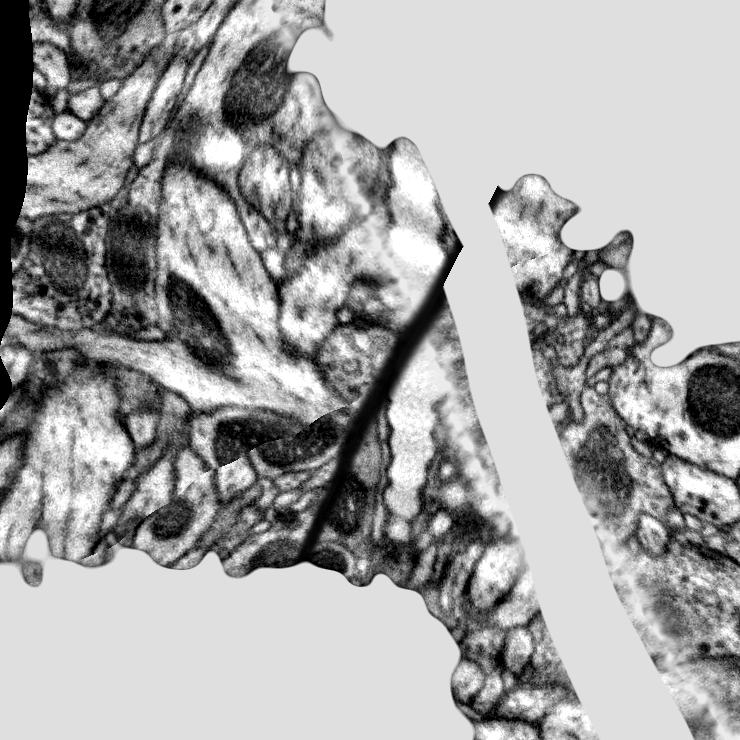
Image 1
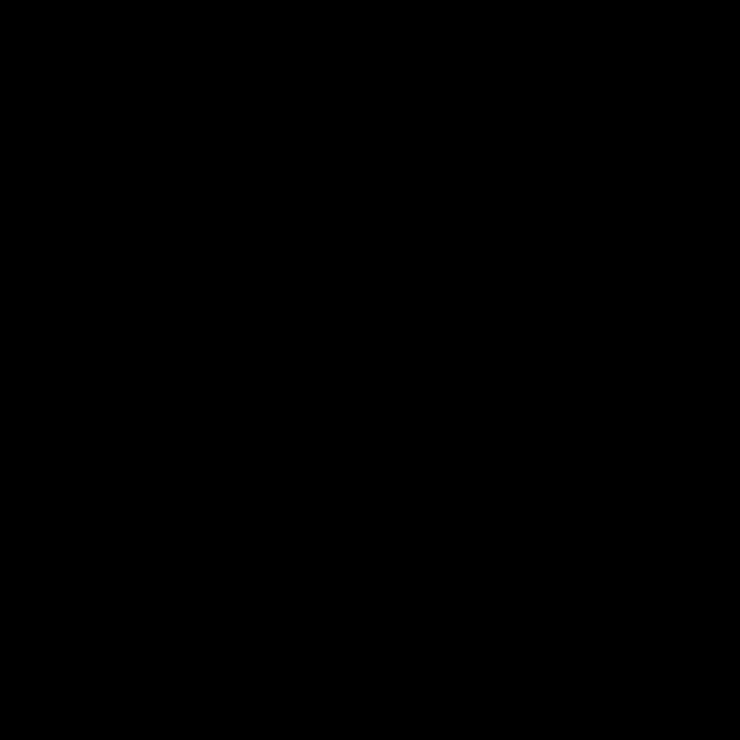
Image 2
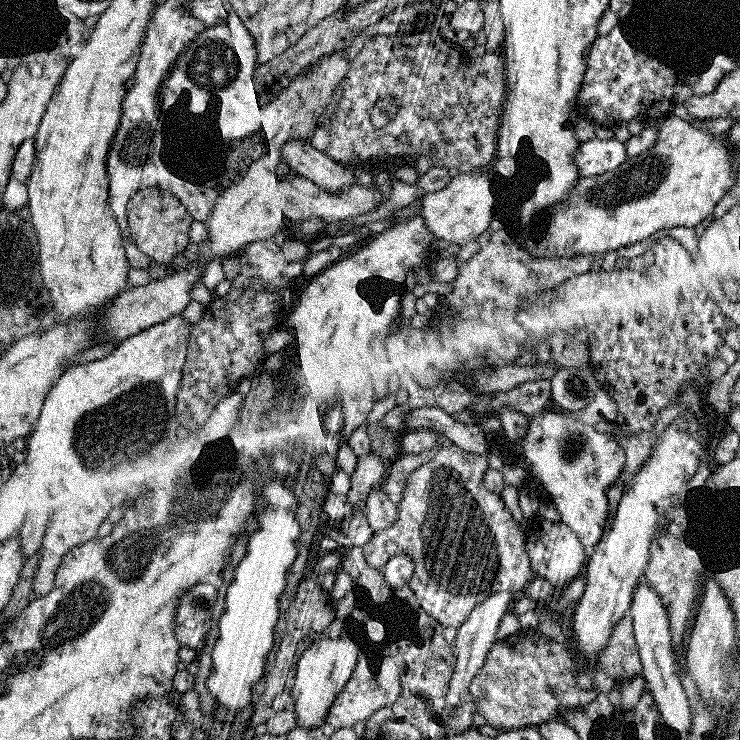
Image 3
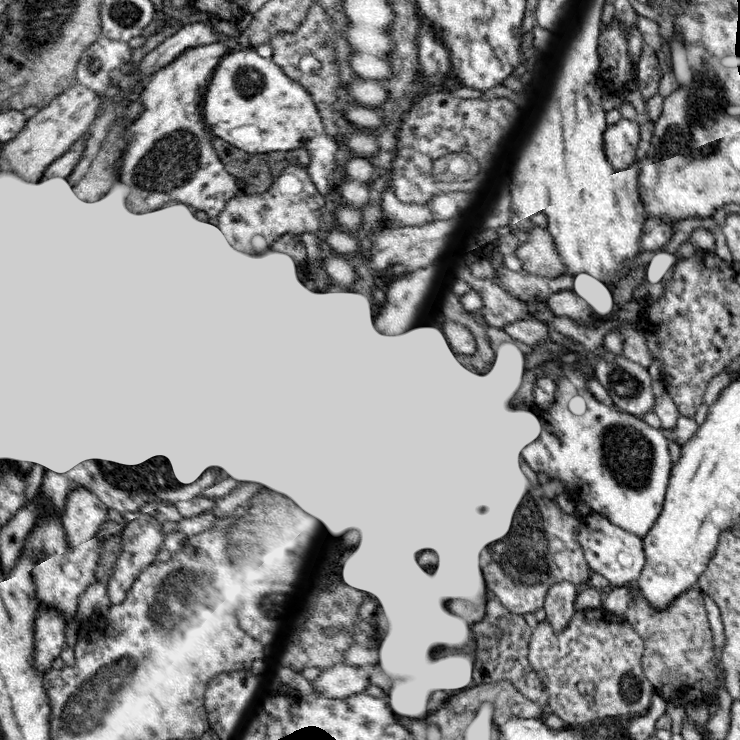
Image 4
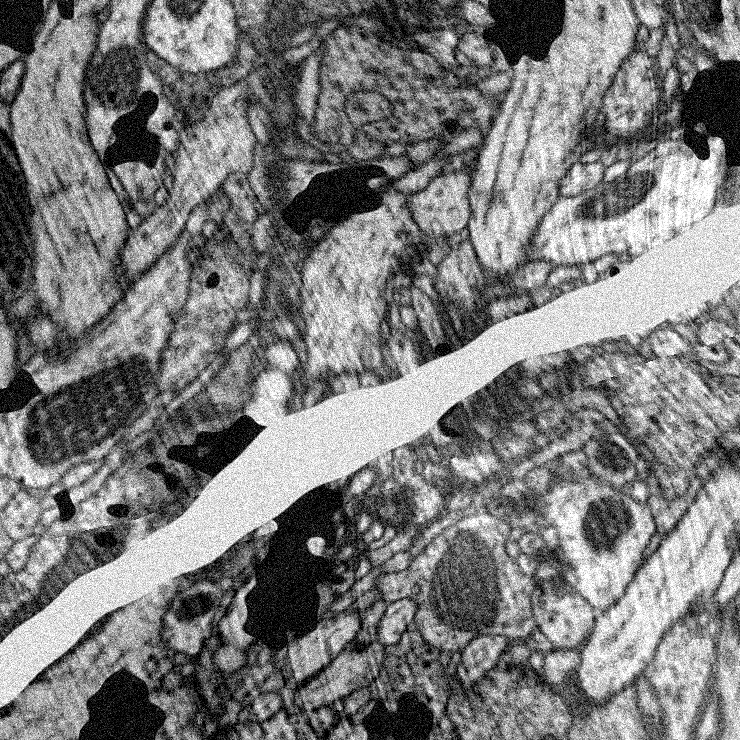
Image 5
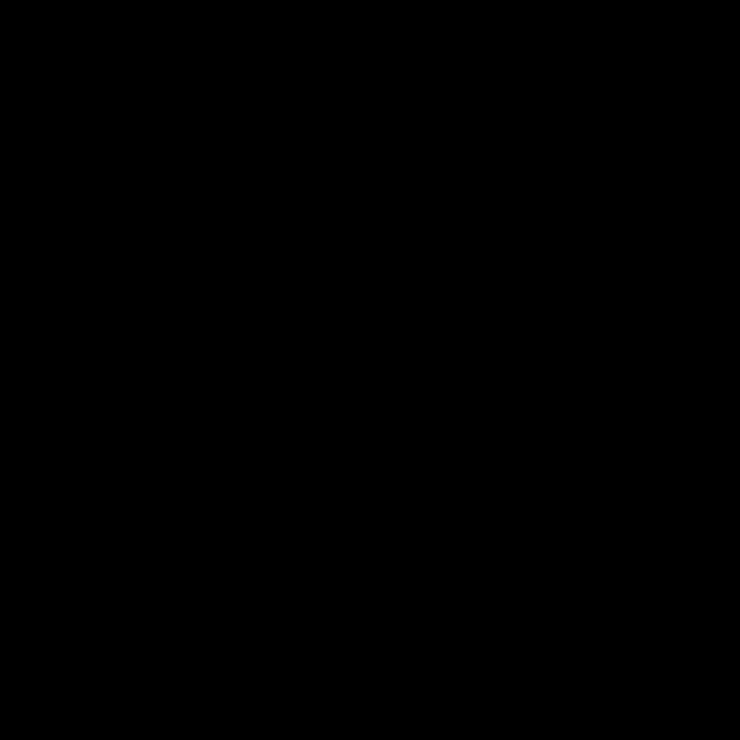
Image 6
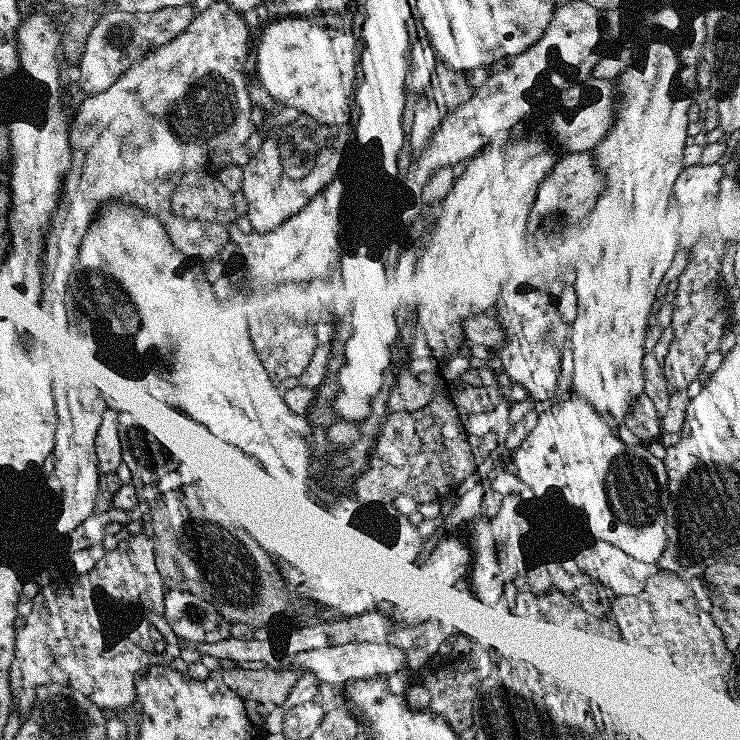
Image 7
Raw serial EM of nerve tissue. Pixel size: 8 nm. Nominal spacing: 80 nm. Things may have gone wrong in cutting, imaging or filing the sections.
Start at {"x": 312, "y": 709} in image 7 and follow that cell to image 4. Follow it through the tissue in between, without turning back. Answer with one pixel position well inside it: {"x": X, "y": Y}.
{"x": 339, "y": 681}

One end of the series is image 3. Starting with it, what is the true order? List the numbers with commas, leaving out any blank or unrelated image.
3, 5, 4, 1, 7

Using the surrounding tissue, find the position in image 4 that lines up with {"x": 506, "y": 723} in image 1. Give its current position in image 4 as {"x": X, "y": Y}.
{"x": 449, "y": 722}

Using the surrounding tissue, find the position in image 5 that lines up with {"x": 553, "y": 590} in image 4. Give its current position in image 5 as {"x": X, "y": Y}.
{"x": 479, "y": 631}

